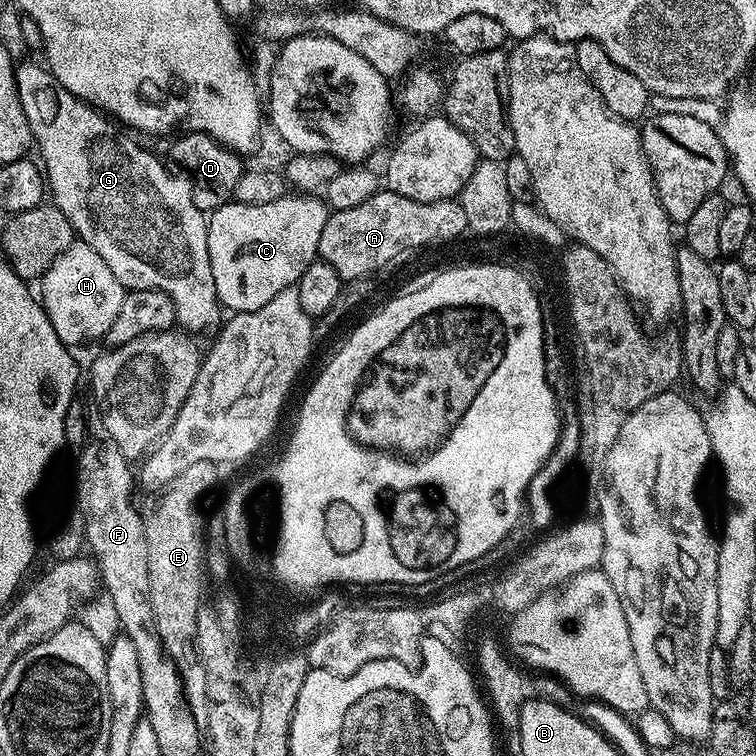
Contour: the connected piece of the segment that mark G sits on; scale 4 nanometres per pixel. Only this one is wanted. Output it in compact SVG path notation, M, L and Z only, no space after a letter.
M30 59L16 64L16 89L22 110L30 122L35 147L40 147L39 159L51 203L70 218L73 233L102 254L102 262L110 266L114 278L118 278L123 288L133 292L158 290L166 294L174 302L176 324L189 334L215 329L222 320L222 305L218 290L214 290L214 274L210 270L208 216L194 206L190 182L169 170L161 157L160 161L138 141L131 140L127 136L129 133L107 115L70 94L43 63L35 64Z

